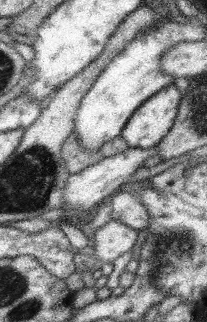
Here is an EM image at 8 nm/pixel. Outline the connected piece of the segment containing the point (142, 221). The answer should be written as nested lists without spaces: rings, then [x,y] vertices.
[[[121,191],[108,200],[108,205],[112,212],[110,219],[120,221],[138,232],[146,229],[148,213],[145,211],[141,199],[137,199],[137,195],[133,195],[129,191]]]

